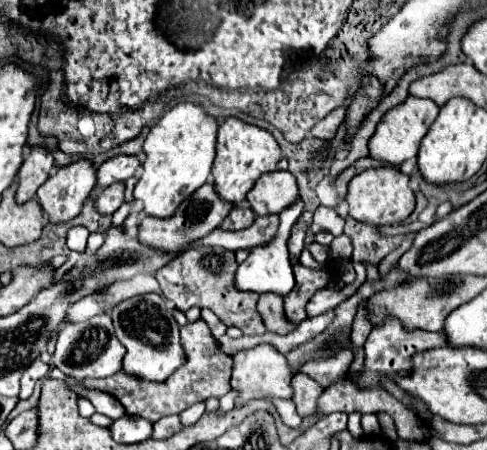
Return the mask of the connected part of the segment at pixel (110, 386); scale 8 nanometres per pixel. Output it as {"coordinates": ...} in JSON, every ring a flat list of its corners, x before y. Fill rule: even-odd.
{"coordinates":[[196,320,192,324,186,324,180,328,182,344,188,354,188,362,168,378,168,382,154,384,154,382,136,382,134,378,128,378,124,372,114,374,112,378,94,378,84,382,88,388,96,388,102,392,108,392,116,396,122,406,126,408,128,416,140,416,150,422,156,422,170,414,180,414,186,408,190,408,196,402,206,402,208,398,222,398,230,392,230,374,232,374,232,358,226,356,214,336,210,334,210,328,204,320]]}

